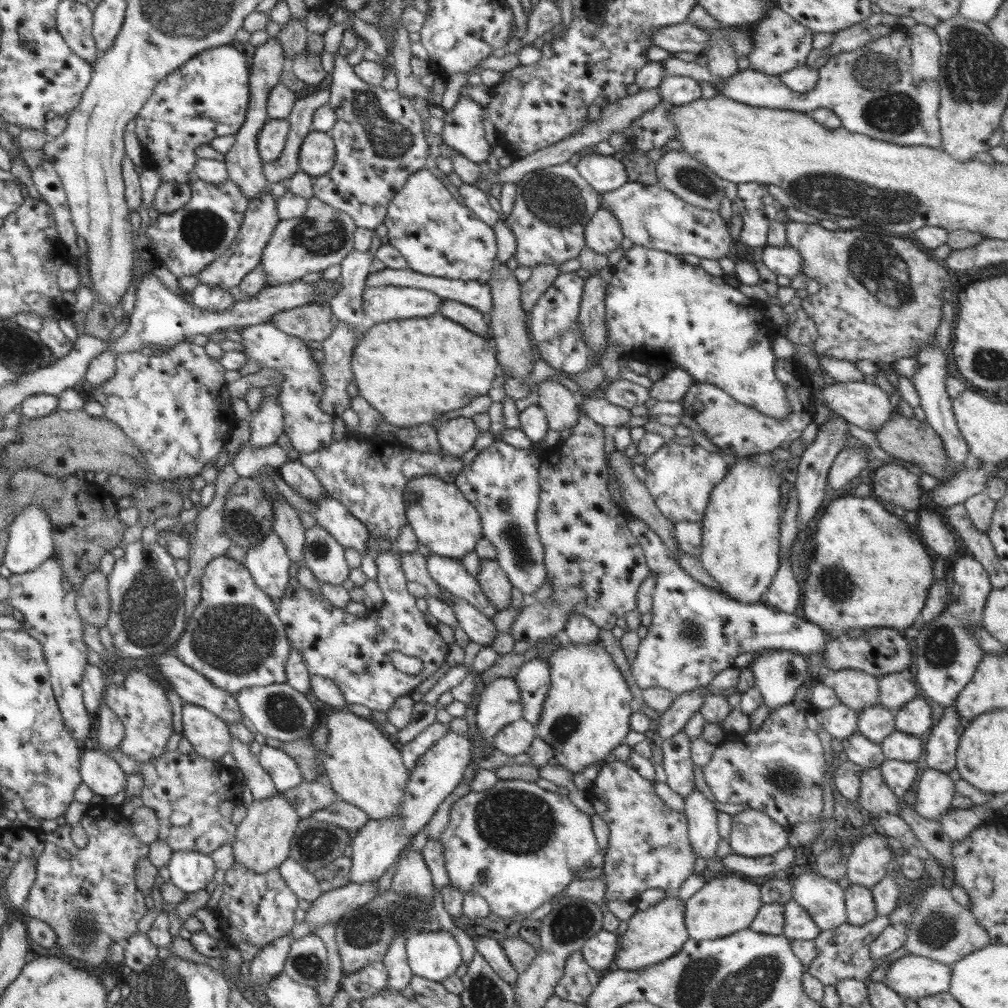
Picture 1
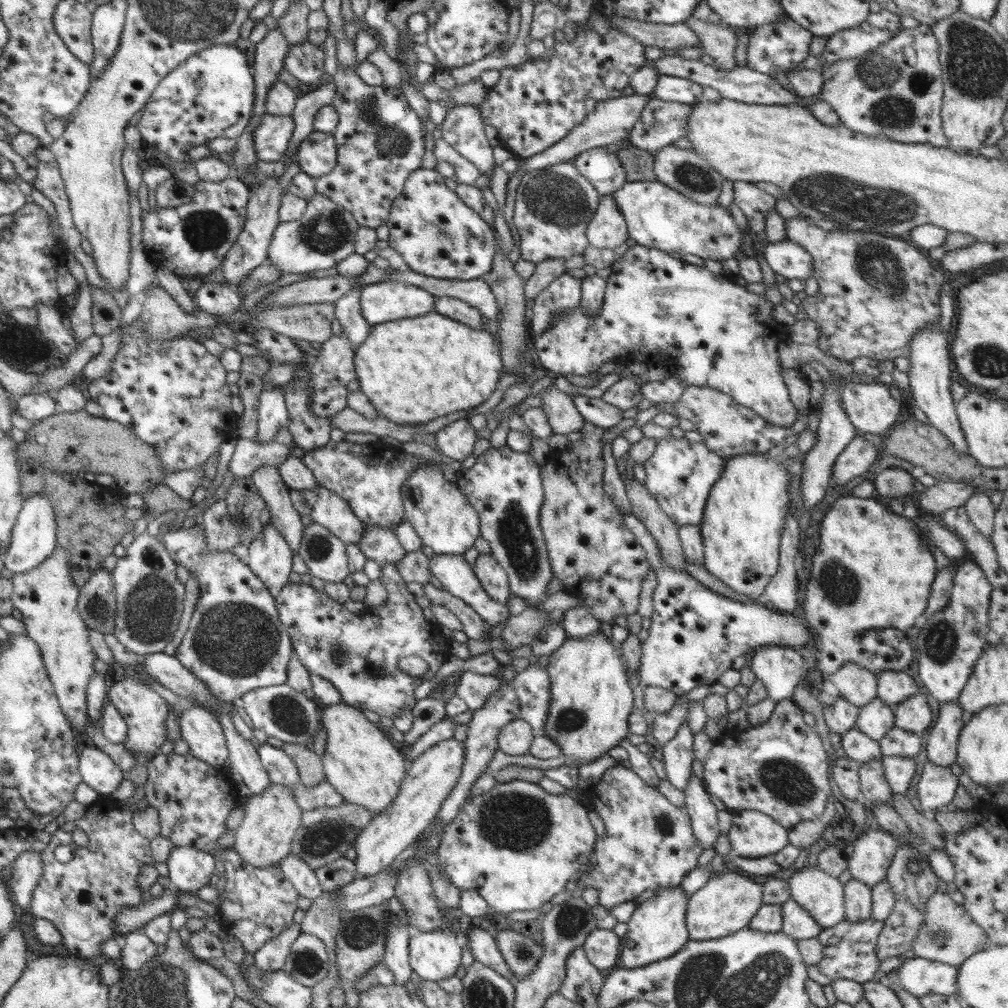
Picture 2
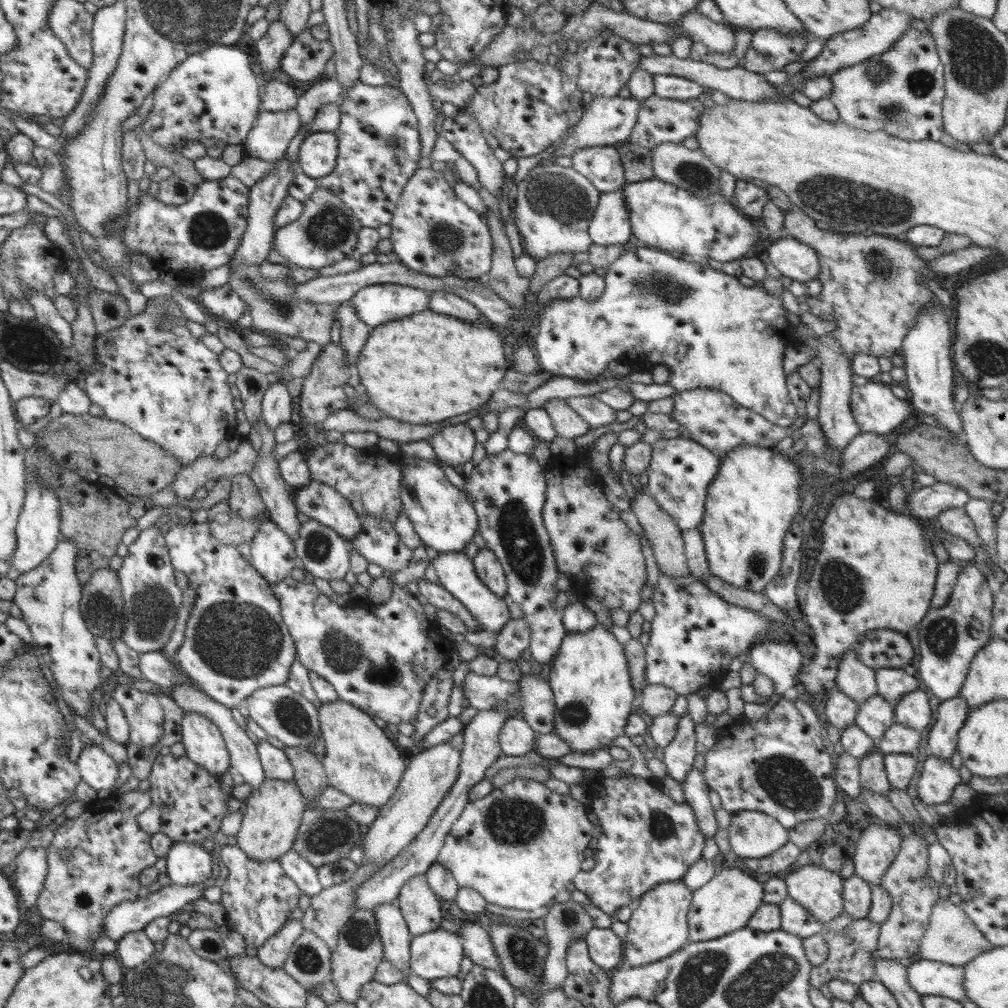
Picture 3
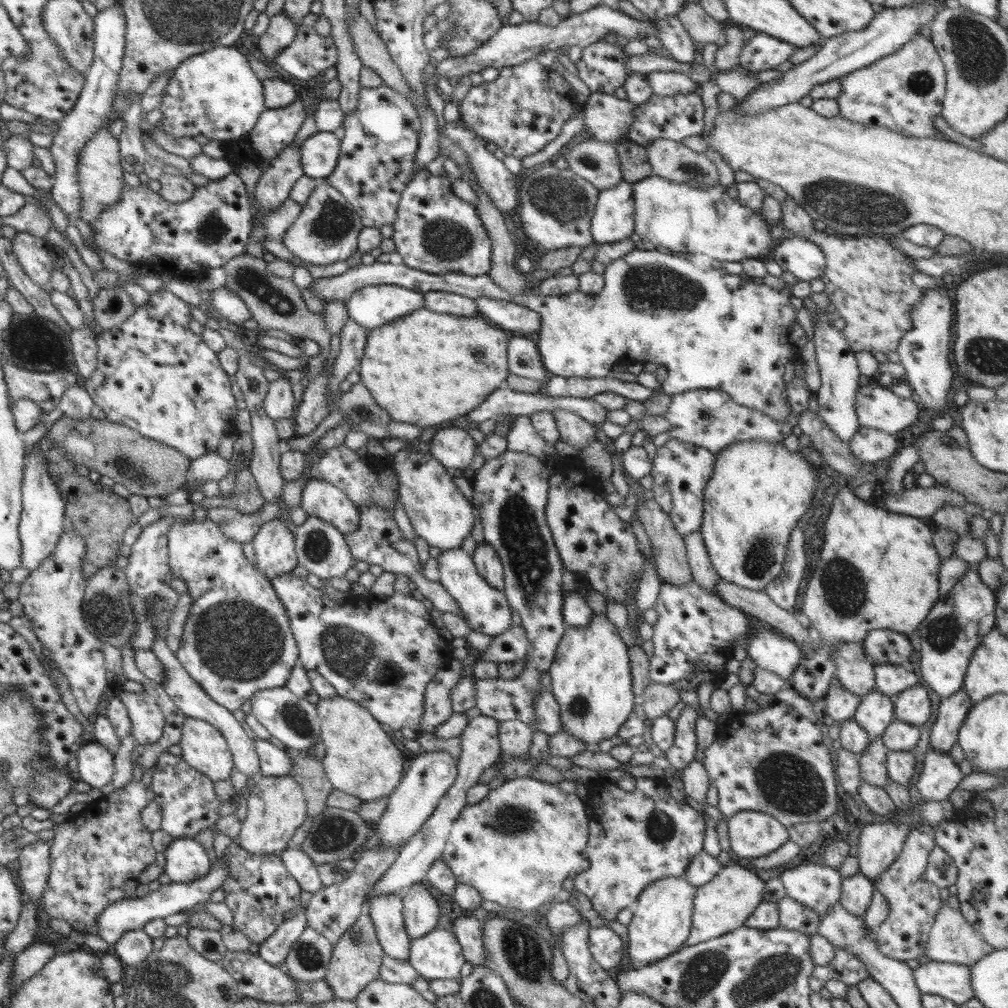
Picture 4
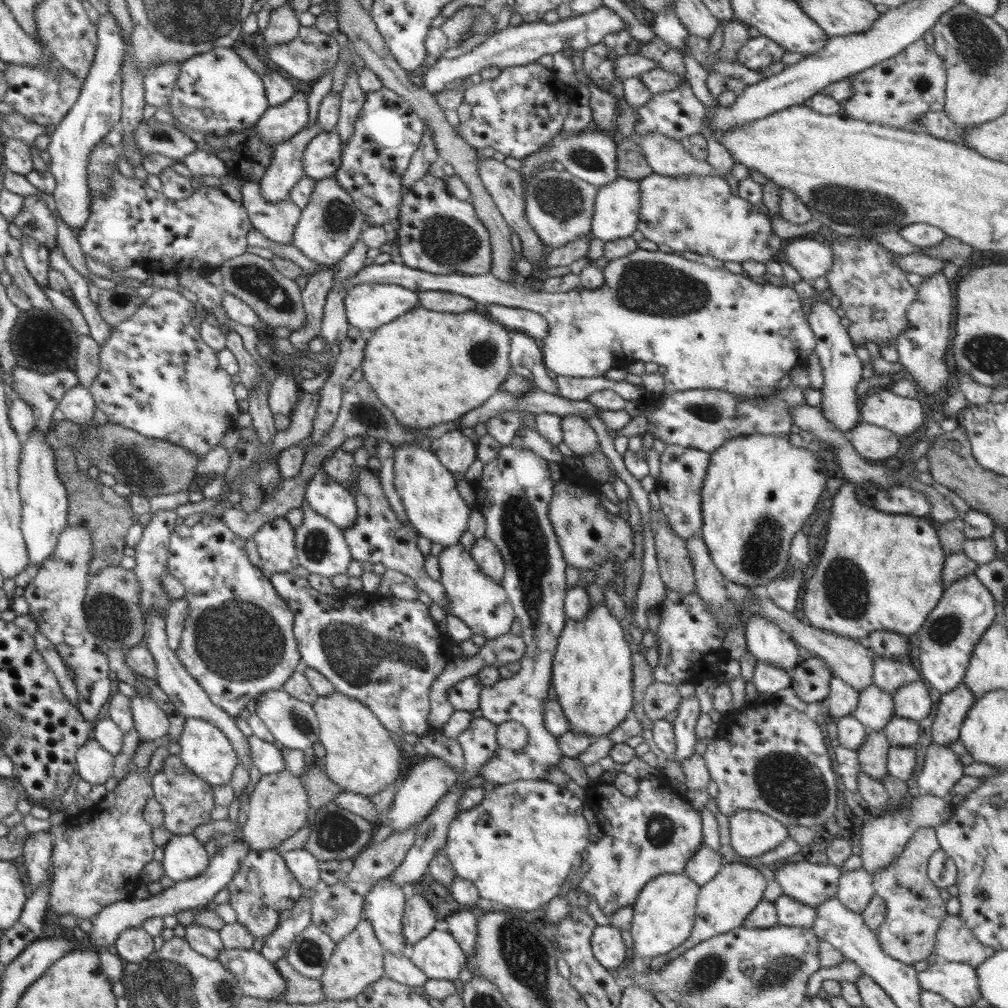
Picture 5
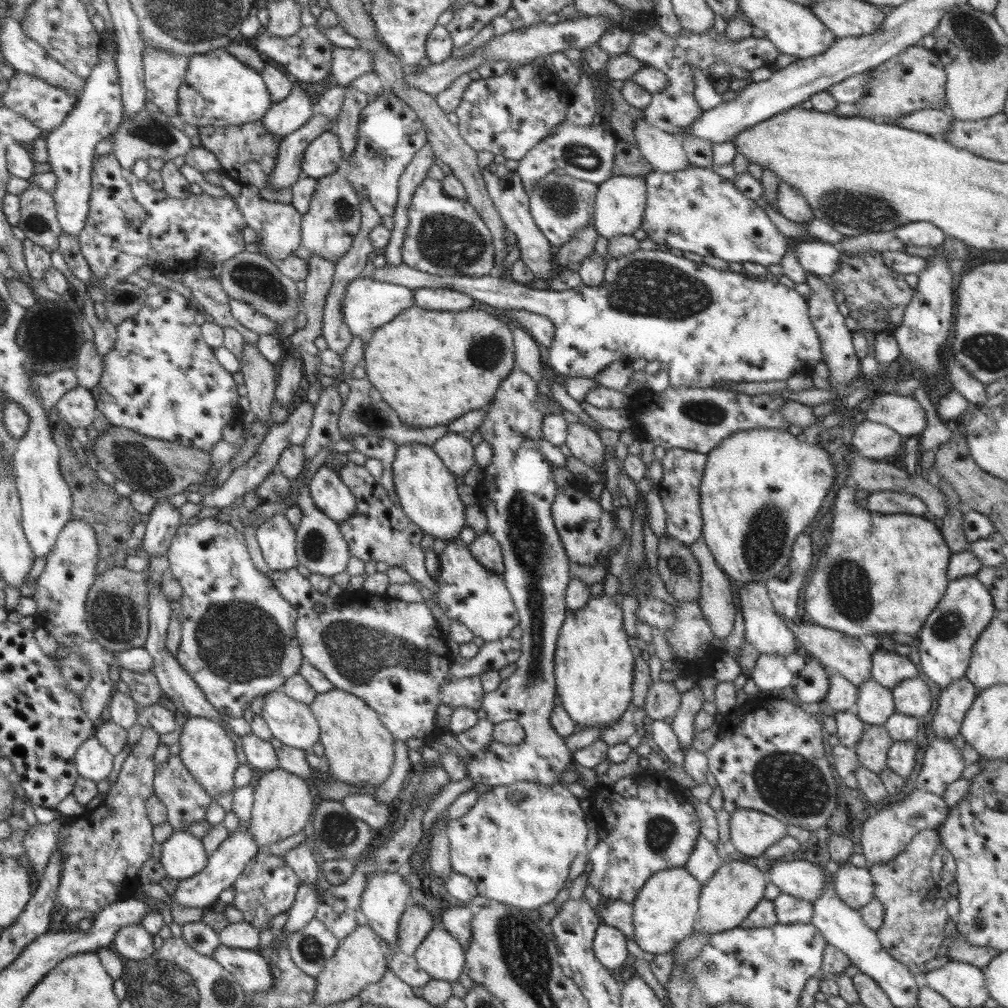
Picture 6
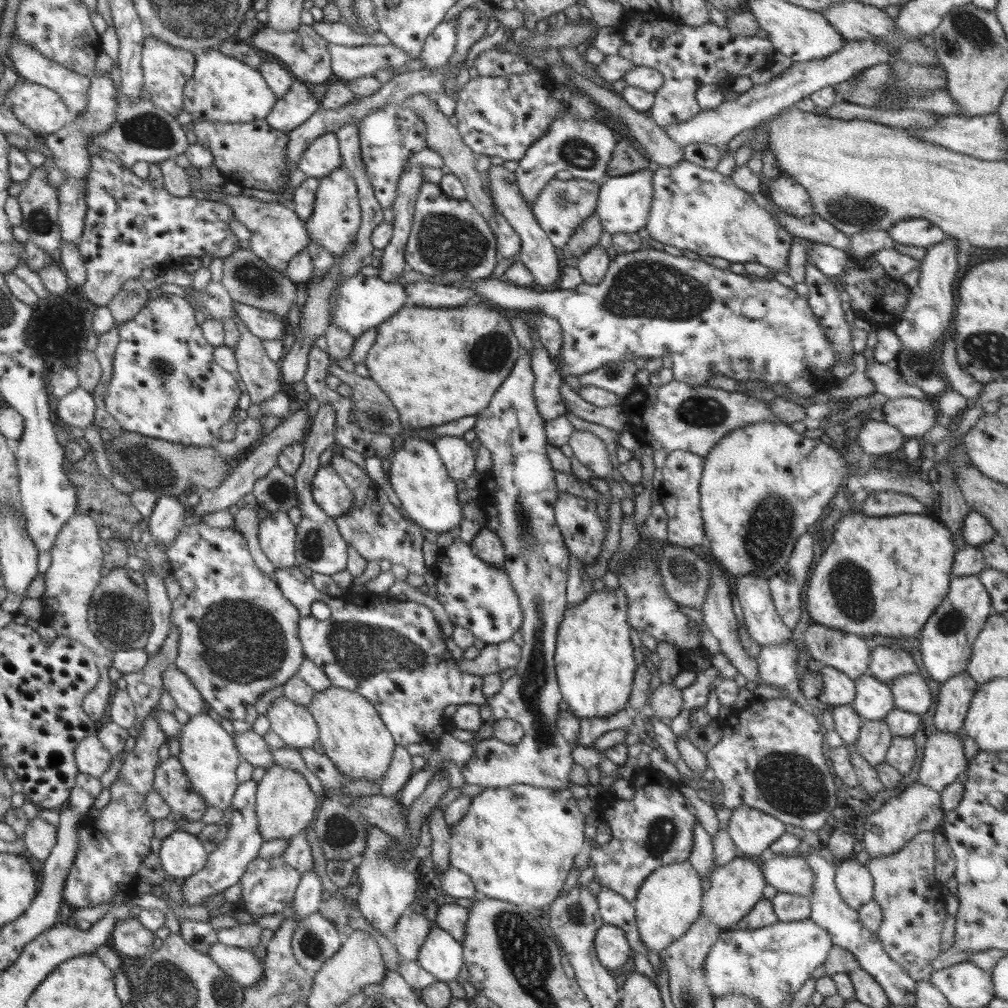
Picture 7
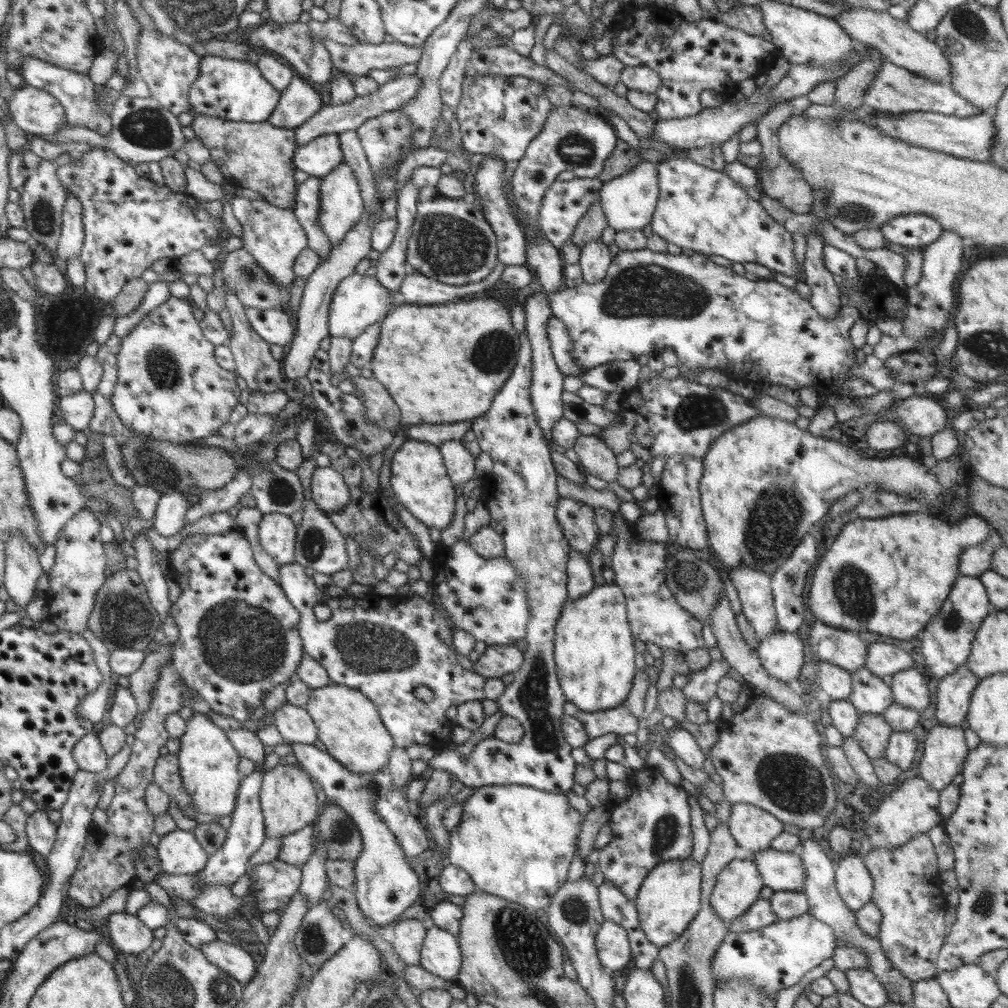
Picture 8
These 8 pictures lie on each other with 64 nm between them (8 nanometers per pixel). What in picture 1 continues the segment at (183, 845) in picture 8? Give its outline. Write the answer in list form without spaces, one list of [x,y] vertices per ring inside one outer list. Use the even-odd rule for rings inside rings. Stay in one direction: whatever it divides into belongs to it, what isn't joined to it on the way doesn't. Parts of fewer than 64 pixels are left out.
[[[191,850],[174,851],[167,868],[170,885],[187,893],[206,888],[217,871],[210,855]]]

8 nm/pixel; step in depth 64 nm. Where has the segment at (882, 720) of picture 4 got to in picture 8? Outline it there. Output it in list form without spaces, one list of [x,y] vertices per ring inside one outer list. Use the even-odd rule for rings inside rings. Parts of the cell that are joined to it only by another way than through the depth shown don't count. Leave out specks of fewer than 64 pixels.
[[[865,667],[851,674],[849,701],[860,713],[882,715],[895,702],[888,680],[881,679]]]

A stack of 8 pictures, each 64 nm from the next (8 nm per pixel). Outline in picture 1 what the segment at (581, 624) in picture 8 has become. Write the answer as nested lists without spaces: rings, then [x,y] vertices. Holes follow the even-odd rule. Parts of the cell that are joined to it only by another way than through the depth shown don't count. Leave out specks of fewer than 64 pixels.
[[[572,644],[561,646],[558,650],[548,653],[550,663],[551,683],[540,719],[536,723],[535,734],[540,740],[546,741],[555,752],[553,756],[558,760],[558,765],[564,766],[572,774],[584,770],[590,764],[596,764],[608,758],[612,750],[625,743],[630,729],[630,709],[633,695],[622,673],[614,664],[612,656],[606,652],[603,644]]]

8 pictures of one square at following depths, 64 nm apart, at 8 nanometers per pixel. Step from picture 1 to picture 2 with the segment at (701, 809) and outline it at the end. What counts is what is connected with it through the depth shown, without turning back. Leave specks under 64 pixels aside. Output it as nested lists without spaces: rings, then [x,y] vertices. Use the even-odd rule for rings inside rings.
[[[692,775],[686,788],[685,806],[691,818],[694,836],[704,849],[714,849],[714,842],[720,834],[716,806],[710,800],[705,783]]]

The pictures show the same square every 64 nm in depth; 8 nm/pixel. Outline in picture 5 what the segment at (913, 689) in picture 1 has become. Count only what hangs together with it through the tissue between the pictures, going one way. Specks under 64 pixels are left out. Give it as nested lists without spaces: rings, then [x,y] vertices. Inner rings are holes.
[[[876,658],[873,660],[873,683],[882,690],[892,693],[904,683],[920,680],[920,674],[911,664],[904,664],[890,658]]]

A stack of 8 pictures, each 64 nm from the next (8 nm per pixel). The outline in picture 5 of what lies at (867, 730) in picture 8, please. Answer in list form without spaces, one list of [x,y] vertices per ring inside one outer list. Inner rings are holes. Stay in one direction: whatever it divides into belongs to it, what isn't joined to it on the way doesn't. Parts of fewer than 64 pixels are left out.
[[[884,730],[869,732],[857,750],[861,771],[881,782],[881,778],[888,773],[887,752],[890,747],[891,742],[884,736]]]

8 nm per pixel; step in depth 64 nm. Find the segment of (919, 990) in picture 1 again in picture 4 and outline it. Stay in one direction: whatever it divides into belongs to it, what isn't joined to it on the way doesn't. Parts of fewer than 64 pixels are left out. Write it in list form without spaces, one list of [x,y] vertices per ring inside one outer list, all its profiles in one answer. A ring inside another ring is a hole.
[[[929,961],[913,969],[921,993],[935,994],[958,1005],[975,998],[970,975],[970,967],[947,962]]]

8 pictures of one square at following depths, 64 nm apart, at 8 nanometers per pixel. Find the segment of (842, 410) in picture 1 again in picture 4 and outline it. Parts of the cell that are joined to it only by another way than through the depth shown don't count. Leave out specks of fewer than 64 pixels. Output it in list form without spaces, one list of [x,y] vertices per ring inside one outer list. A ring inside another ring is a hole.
[[[868,384],[858,388],[855,402],[859,424],[895,435],[910,428],[920,414],[917,400],[902,398],[889,387]]]

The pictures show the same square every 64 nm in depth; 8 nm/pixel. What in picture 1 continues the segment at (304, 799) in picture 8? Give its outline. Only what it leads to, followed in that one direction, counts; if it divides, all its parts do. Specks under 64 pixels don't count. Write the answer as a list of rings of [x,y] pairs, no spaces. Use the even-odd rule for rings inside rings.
[[[278,790],[269,799],[254,799],[247,807],[244,820],[237,824],[236,836],[231,842],[236,862],[256,874],[277,871],[280,864],[290,856],[290,841],[301,819],[289,800]]]

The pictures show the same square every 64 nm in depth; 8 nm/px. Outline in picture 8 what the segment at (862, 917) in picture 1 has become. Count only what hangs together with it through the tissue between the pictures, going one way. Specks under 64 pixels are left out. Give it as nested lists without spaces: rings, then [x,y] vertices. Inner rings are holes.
[[[851,852],[835,860],[835,885],[848,908],[857,911],[870,903],[873,879],[862,857]]]

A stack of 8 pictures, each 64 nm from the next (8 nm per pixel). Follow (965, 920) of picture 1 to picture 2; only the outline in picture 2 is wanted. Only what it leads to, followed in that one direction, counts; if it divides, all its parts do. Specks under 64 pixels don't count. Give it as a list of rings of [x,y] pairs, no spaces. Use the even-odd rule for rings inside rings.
[[[937,890],[926,903],[925,917],[913,942],[914,954],[955,967],[977,952],[988,949],[992,942],[966,909],[952,900],[951,894]]]

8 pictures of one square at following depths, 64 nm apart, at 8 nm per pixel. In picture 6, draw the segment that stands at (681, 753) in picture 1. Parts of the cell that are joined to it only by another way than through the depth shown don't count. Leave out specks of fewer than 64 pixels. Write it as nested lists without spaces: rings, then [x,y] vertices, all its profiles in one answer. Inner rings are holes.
[[[696,684],[687,692],[682,693],[679,709],[672,720],[673,732],[678,737],[683,752],[688,747],[692,747],[692,738],[696,731],[694,727],[696,714],[703,708],[702,694],[703,690]]]

